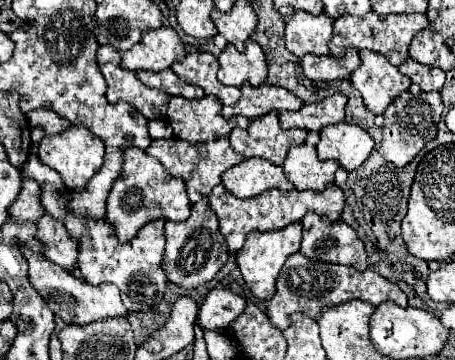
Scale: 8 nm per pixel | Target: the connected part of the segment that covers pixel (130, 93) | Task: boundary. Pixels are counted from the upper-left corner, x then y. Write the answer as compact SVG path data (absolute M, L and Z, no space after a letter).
M101 46L97 50L97 64L107 80L107 100L115 102L129 102L137 108L147 120L165 120L167 118L167 104L169 96L163 90L147 88L131 70L123 70L119 66L121 52L111 46Z

